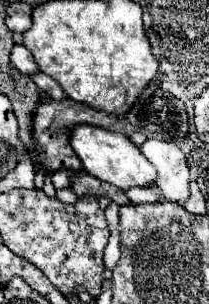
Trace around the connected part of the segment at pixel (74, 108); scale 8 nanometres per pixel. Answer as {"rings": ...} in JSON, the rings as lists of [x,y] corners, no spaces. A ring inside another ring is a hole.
{"rings":[[[71,99],[41,103],[33,113],[33,139],[37,145],[37,157],[39,157],[41,165],[51,169],[51,171],[81,169],[79,157],[75,155],[75,151],[69,145],[69,131],[79,124],[90,124],[109,129],[117,121],[119,121],[119,117],[115,117],[111,113],[103,113],[103,111],[91,109],[87,105],[79,105],[77,101],[71,101]]]}

